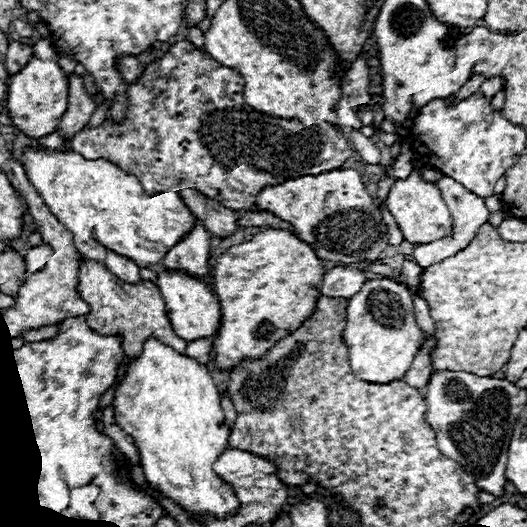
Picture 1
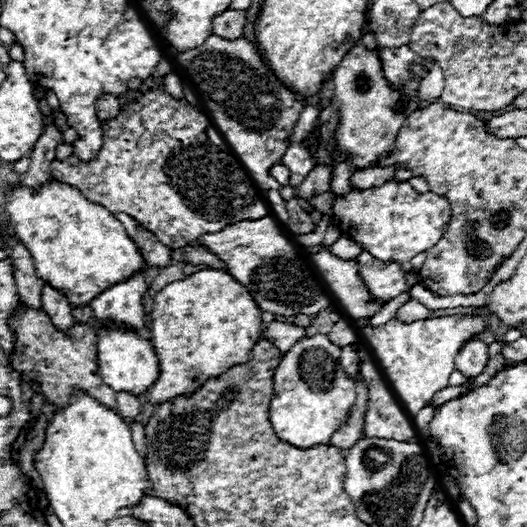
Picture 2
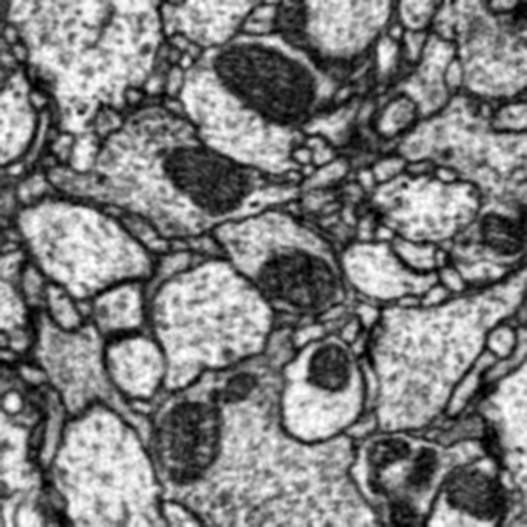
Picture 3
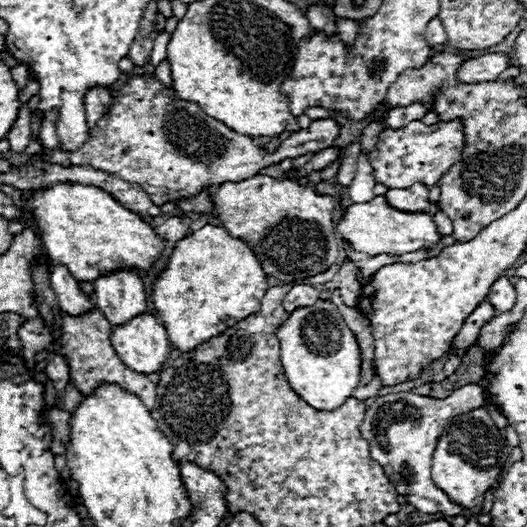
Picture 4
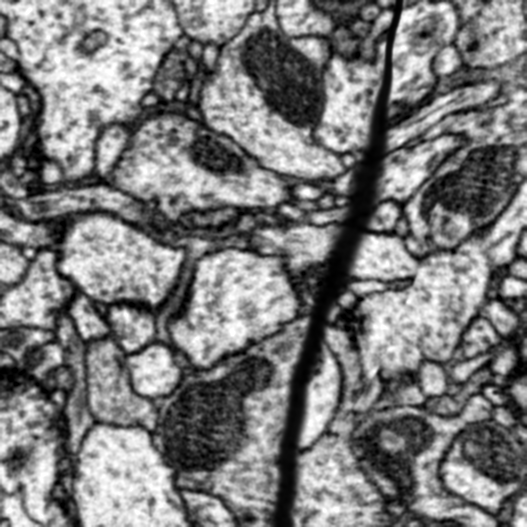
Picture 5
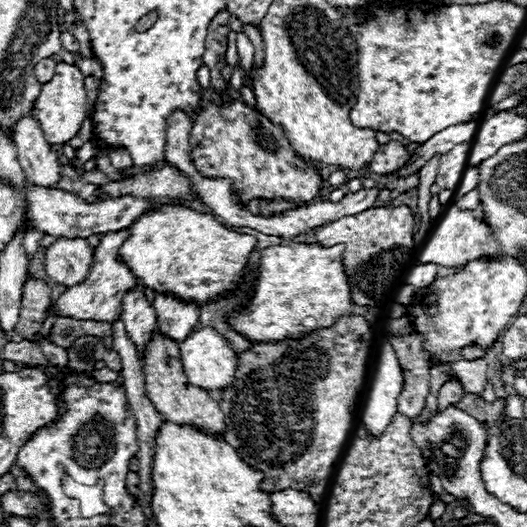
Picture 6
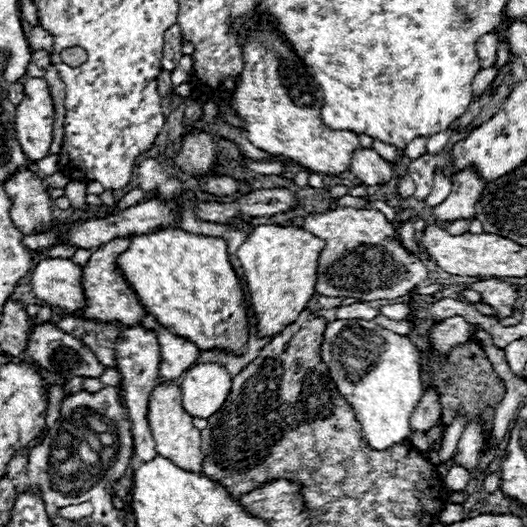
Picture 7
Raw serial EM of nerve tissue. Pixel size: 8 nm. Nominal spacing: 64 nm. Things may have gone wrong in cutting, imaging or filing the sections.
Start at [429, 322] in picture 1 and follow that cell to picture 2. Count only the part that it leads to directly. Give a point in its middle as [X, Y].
[349, 358]

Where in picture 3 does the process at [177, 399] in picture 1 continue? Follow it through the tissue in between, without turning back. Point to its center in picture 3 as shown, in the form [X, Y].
[111, 497]

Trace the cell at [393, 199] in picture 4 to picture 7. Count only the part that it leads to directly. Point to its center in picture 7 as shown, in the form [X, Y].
[468, 186]

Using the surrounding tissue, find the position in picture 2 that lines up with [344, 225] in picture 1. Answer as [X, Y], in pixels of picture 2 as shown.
[284, 271]

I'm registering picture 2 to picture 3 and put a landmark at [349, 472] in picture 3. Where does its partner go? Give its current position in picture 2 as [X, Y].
[343, 484]

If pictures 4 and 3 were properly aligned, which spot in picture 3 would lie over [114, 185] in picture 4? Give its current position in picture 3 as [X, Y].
[120, 214]

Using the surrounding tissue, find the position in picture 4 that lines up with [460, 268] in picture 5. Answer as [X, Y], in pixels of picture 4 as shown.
[476, 258]

